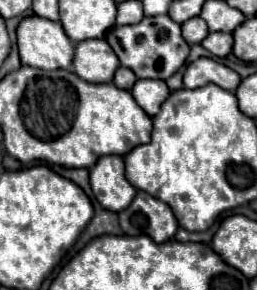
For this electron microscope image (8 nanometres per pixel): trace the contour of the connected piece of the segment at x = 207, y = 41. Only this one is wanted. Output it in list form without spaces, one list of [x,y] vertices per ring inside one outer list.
[[[210,32],[204,40],[202,40],[202,46],[212,52],[214,56],[228,56],[232,52],[232,34],[226,34],[226,32]]]

